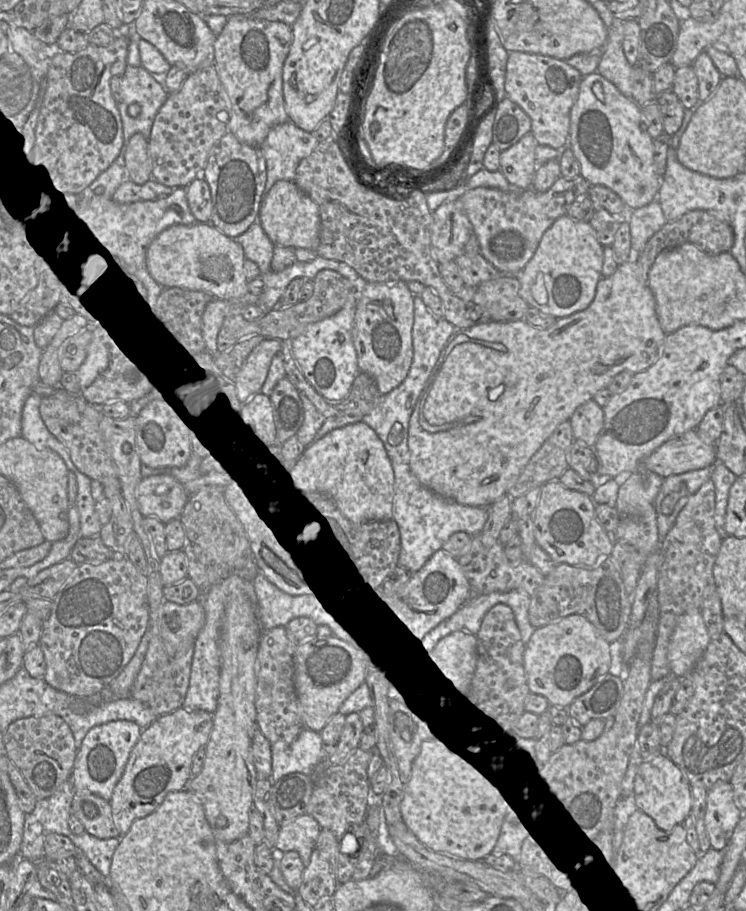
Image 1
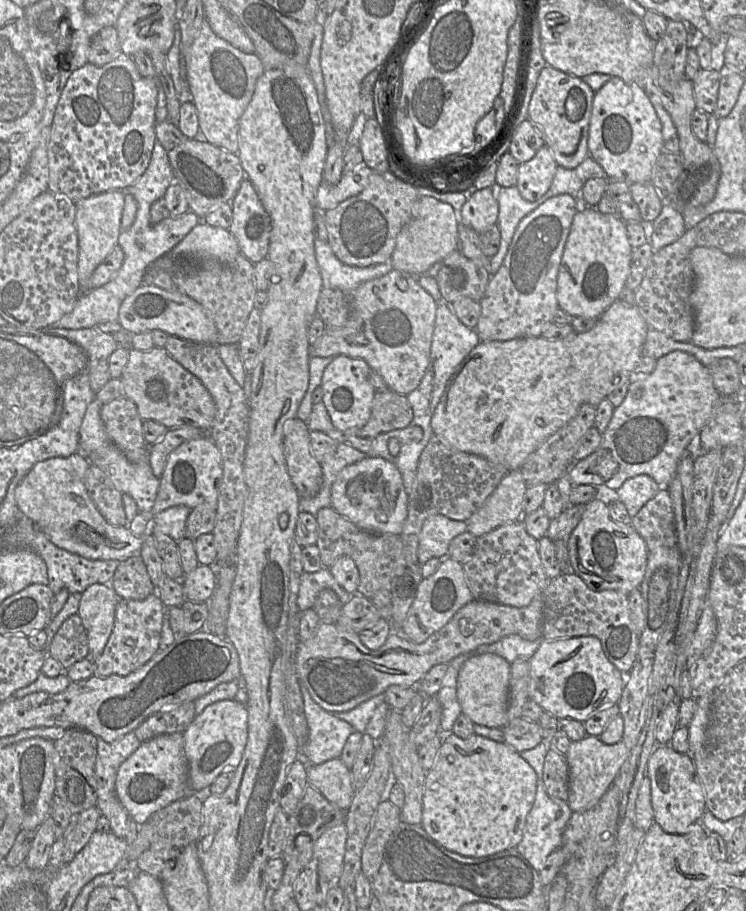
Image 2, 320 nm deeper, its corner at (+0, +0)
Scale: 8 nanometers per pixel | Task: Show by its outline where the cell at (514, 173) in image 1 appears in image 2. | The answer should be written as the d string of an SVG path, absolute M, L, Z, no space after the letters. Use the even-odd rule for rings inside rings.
M546 145L542 146L532 159L519 164L516 187L521 196L529 202L541 198L549 190L557 166Z

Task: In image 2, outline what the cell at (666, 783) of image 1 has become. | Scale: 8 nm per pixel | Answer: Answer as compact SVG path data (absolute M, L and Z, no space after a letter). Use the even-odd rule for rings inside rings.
M670 743L657 745L649 757L646 775L651 781L654 821L666 833L686 834L689 832L690 825L700 821L706 811L704 789L690 756L675 751Z

